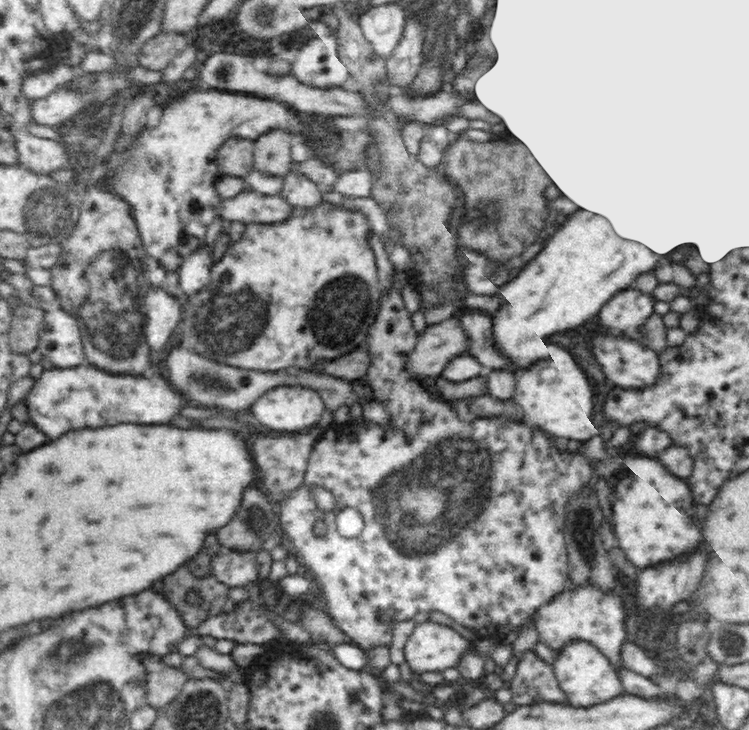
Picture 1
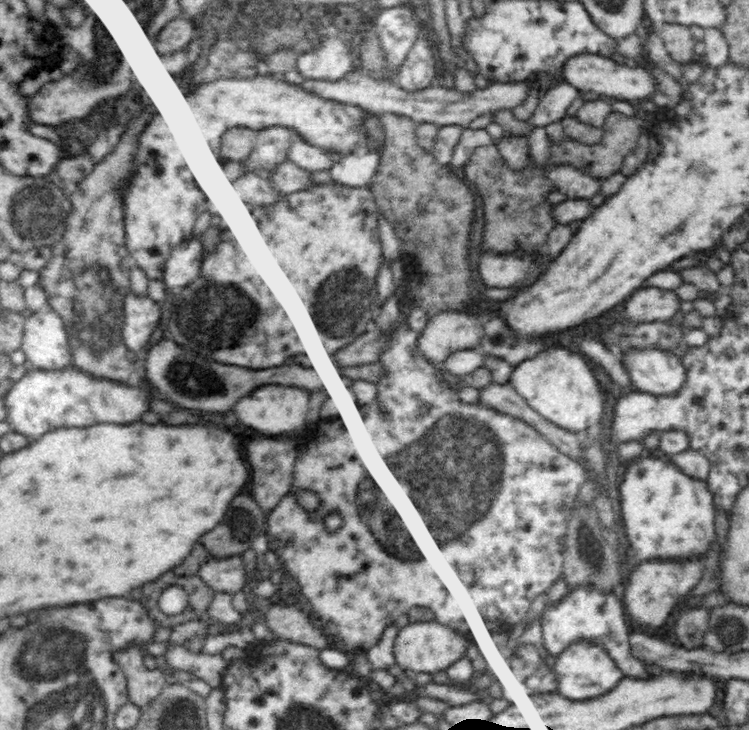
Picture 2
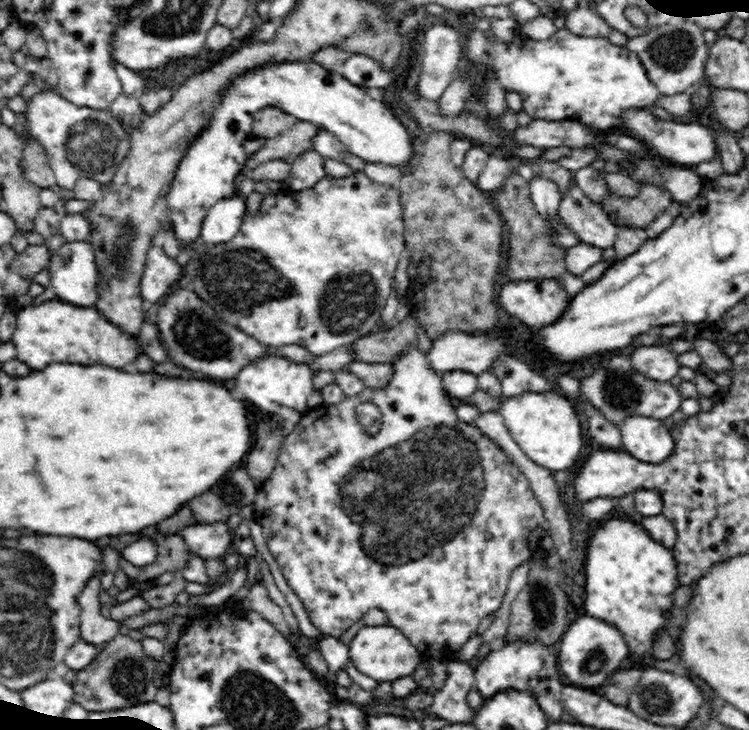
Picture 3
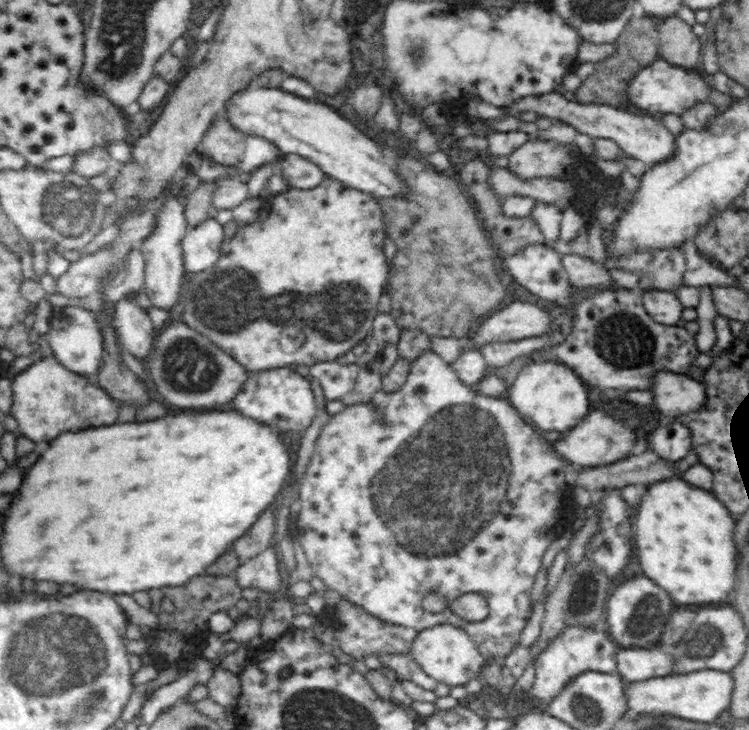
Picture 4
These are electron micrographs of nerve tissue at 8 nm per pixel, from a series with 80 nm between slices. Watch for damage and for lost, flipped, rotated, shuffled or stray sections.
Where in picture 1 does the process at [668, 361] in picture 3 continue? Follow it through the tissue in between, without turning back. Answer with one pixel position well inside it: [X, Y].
[630, 309]

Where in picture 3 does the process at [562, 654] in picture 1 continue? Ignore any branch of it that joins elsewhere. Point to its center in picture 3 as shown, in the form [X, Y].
[513, 717]

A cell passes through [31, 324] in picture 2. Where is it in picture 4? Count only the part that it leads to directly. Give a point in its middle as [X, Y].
[76, 339]

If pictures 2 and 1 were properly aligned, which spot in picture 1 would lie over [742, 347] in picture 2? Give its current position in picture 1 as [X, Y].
[725, 347]

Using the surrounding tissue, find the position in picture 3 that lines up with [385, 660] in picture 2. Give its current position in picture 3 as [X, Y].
[338, 652]

